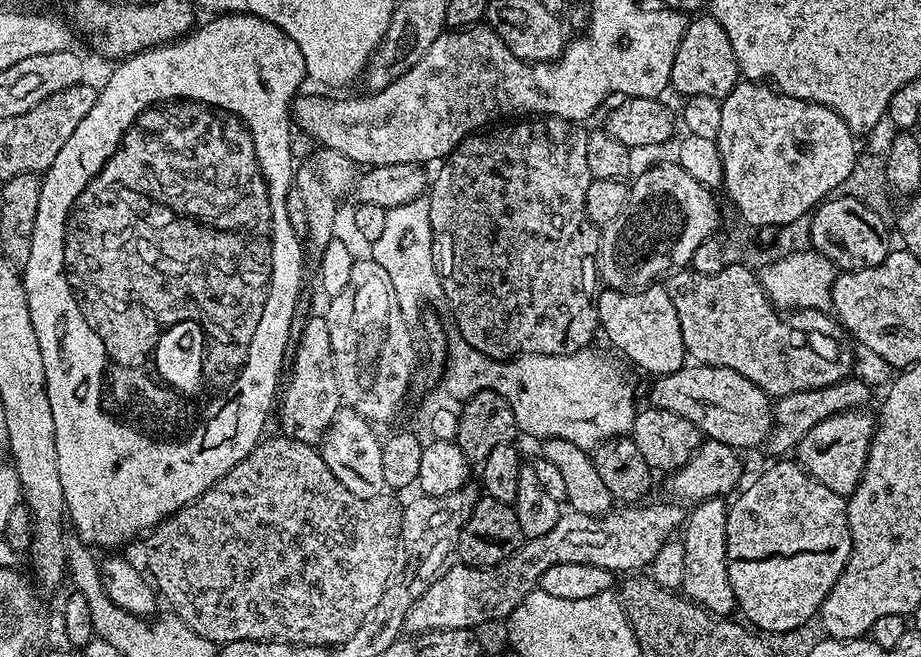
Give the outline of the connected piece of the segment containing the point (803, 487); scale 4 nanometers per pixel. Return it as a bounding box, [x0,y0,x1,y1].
[726,458,852,633]

